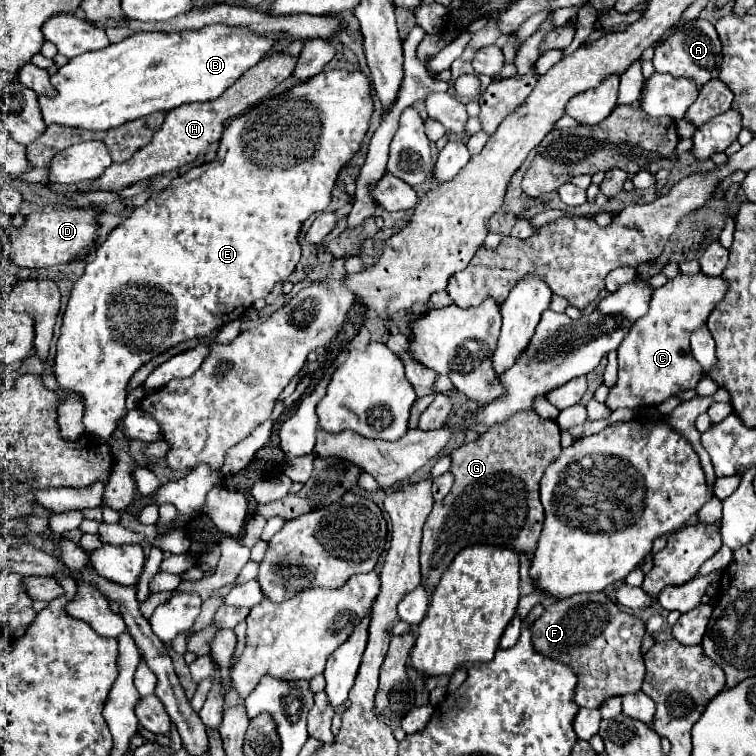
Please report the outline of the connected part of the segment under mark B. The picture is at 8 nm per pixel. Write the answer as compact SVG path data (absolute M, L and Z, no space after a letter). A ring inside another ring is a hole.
M207 25L207 29L195 33L135 33L121 43L83 53L79 57L73 57L67 65L59 67L59 71L51 77L51 85L57 93L53 97L37 97L39 109L47 127L57 123L63 127L107 131L157 111L171 111L185 103L213 101L247 69L257 65L263 55L269 53L277 37L279 35L255 37L255 33L251 33L249 29L231 29L229 25Z

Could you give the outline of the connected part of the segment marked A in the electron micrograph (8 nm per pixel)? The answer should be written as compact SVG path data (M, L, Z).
M695 19L683 27L675 35L671 35L661 47L655 49L653 67L661 73L671 73L673 77L687 77L695 81L697 89L701 89L707 81L719 75L719 57L721 57L721 41L715 27L705 19Z

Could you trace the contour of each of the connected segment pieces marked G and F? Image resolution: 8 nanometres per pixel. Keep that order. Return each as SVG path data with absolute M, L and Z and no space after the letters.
M521 411L509 417L505 423L491 425L483 435L479 435L475 441L465 443L463 447L455 449L451 453L453 465L451 473L455 475L455 483L449 491L449 495L441 503L433 503L433 511L425 521L423 527L423 539L421 539L421 577L423 587L427 593L431 593L441 573L449 567L453 557L469 545L501 545L511 547L519 553L533 553L535 541L543 527L543 507L539 501L539 481L545 473L545 469L559 457L561 445L559 445L559 425L551 419L541 419L535 411Z
M579 593L575 597L555 601L545 607L543 615L531 625L533 649L553 661L569 665L577 675L577 685L573 693L573 703L587 709L599 709L609 697L621 697L641 689L645 677L645 665L641 657L641 639L645 635L645 625L629 613L619 611L619 607L609 601L603 593Z

